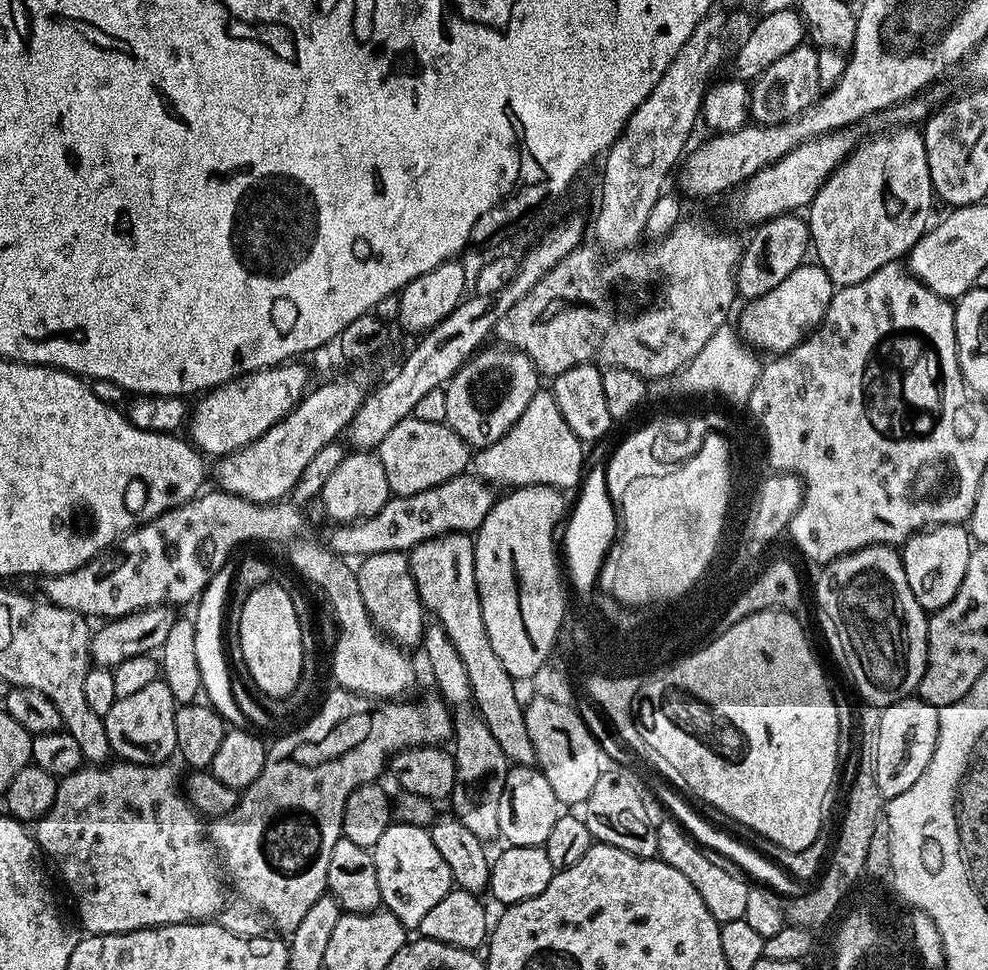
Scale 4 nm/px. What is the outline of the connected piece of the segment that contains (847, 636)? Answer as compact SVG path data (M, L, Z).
M869 544L867 548L860 548L856 552L837 556L835 560L827 561L821 568L824 569L821 570L820 577L816 580L816 612L820 615L820 628L824 631L824 636L828 639L833 654L844 659L844 664L848 667L848 672L852 675L857 690L860 691L861 701L867 702L869 705L887 706L896 700L911 697L920 687L920 679L926 670L928 661L929 613L918 602L918 598L914 598L914 590L910 590L910 582L906 582L906 570L901 553L895 547L887 544Z

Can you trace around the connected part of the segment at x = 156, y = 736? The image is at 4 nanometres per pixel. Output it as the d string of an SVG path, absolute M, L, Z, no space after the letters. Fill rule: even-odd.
M162 678L150 682L150 686L145 686L135 694L117 696L114 706L110 706L110 710L103 716L106 738L110 738L113 753L125 761L137 764L162 764L171 761L177 755L178 733L174 730L177 707L170 686L166 686Z

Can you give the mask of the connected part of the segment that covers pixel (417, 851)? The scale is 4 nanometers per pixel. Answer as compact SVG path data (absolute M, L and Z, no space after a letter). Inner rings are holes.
M393 822L370 851L374 858L374 871L378 873L381 905L394 914L394 918L398 918L398 922L402 922L404 928L419 929L422 918L426 918L428 911L438 902L442 902L442 898L446 898L446 894L454 887L451 870L434 844L429 829L422 825Z

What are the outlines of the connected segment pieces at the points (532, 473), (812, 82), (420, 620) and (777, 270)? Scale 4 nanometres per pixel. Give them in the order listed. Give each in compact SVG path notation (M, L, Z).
M537 390L534 398L530 398L530 403L526 405L526 410L522 410L518 422L514 422L514 426L510 426L510 430L506 430L506 434L502 434L498 442L479 449L471 457L470 468L480 479L487 480L497 489L504 488L500 490L525 488L535 484L545 484L561 490L569 490L568 488L572 487L575 489L586 472L584 448L586 448L585 441L580 440L578 434L570 430L570 426L566 426L566 418L562 418L562 410L558 410L558 402L552 391Z
M812 46L790 50L786 58L778 58L774 66L756 77L750 88L750 116L757 125L781 124L802 114L815 104L822 89L818 78L818 51Z
M383 552L365 556L356 568L359 589L362 590L362 602L376 624L377 629L385 636L391 636L397 644L405 649L419 645L424 638L426 627L426 609L418 594L418 586L412 577L412 567L408 556L402 552Z
M785 214L765 220L755 229L752 241L743 245L740 253L740 264L736 268L736 290L745 301L755 300L757 296L774 290L794 270L805 263L810 252L810 235L808 221L800 214Z

